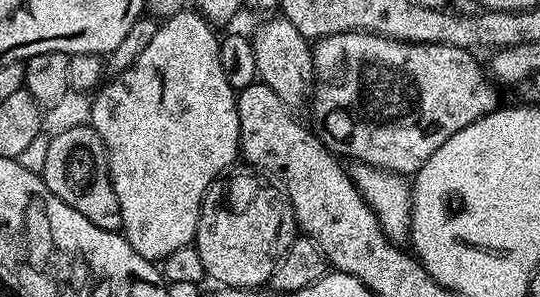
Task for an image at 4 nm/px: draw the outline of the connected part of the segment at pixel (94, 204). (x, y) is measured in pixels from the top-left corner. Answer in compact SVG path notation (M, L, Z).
M70 125L58 134L55 132L48 143L48 155L44 158L40 176L52 195L72 207L72 211L80 211L80 215L96 223L96 227L113 233L121 230L120 199L116 199L116 191L112 187L106 148L93 125Z

